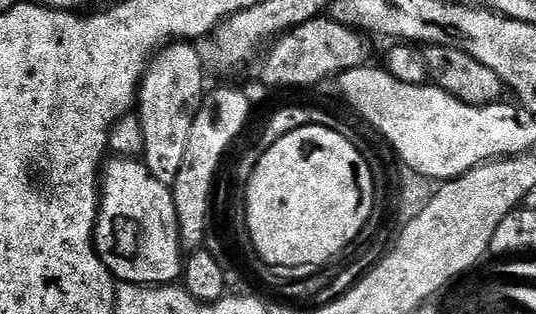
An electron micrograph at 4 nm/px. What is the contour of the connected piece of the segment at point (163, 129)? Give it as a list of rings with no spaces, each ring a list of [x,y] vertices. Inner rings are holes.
[[[170,42],[160,49],[150,59],[145,70],[145,77],[141,80],[141,87],[137,89],[135,101],[136,115],[141,117],[143,126],[143,162],[147,170],[159,182],[172,185],[175,178],[179,178],[179,166],[183,166],[183,154],[187,154],[187,138],[191,138],[191,126],[195,122],[195,114],[205,99],[207,85],[205,85],[205,64],[196,52],[194,45],[189,42]]]

